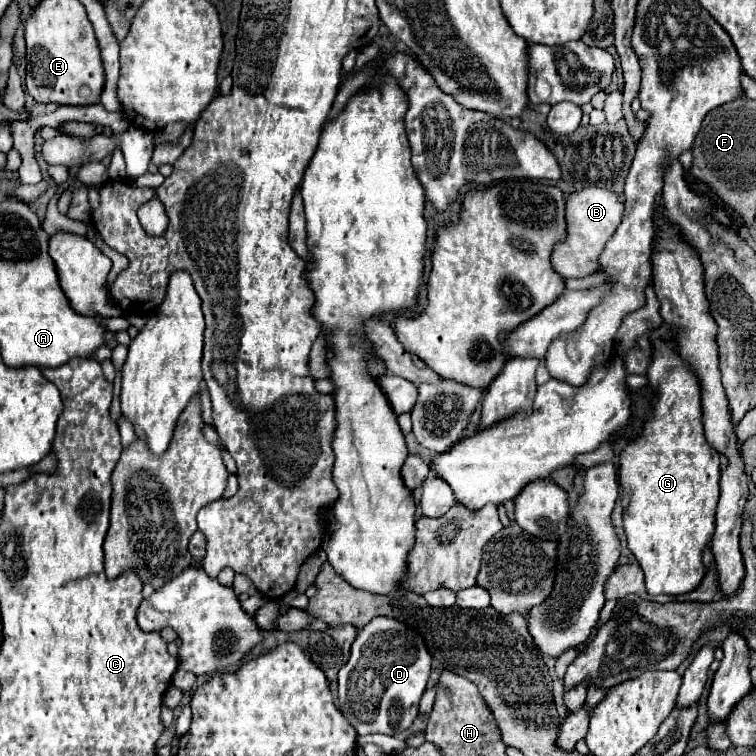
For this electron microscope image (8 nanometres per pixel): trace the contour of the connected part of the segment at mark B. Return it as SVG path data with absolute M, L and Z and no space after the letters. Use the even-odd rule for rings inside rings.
M582 189L580 193L572 193L566 199L566 225L568 233L560 245L556 245L552 253L552 269L562 279L570 277L586 277L596 273L598 269L598 257L606 245L606 241L614 235L616 227L620 225L624 205L620 197L608 189Z

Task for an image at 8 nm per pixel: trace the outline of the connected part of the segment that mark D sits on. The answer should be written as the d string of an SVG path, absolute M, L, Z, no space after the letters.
M374 617L352 645L348 663L338 673L338 705L358 735L406 731L418 715L418 703L430 677L430 653L422 637L404 623L388 617Z

